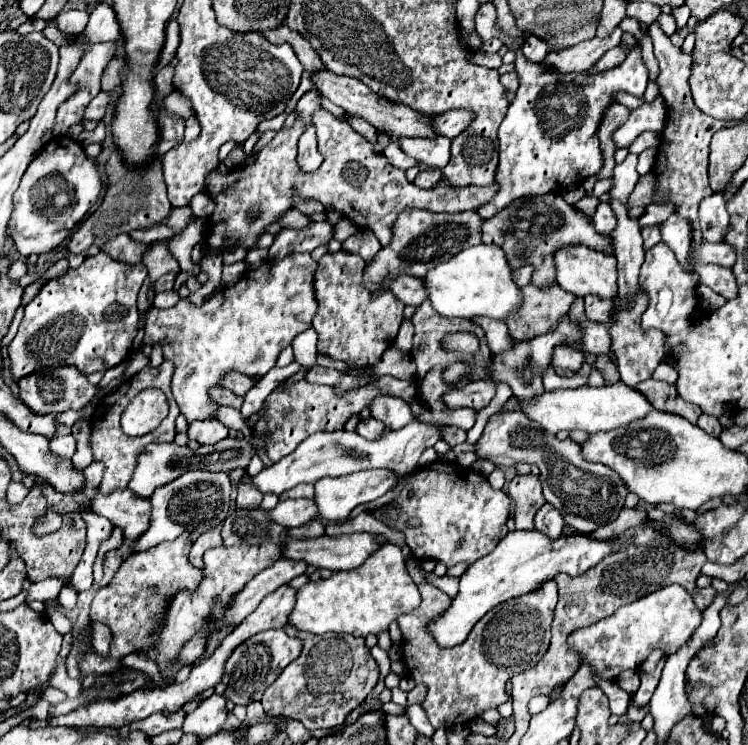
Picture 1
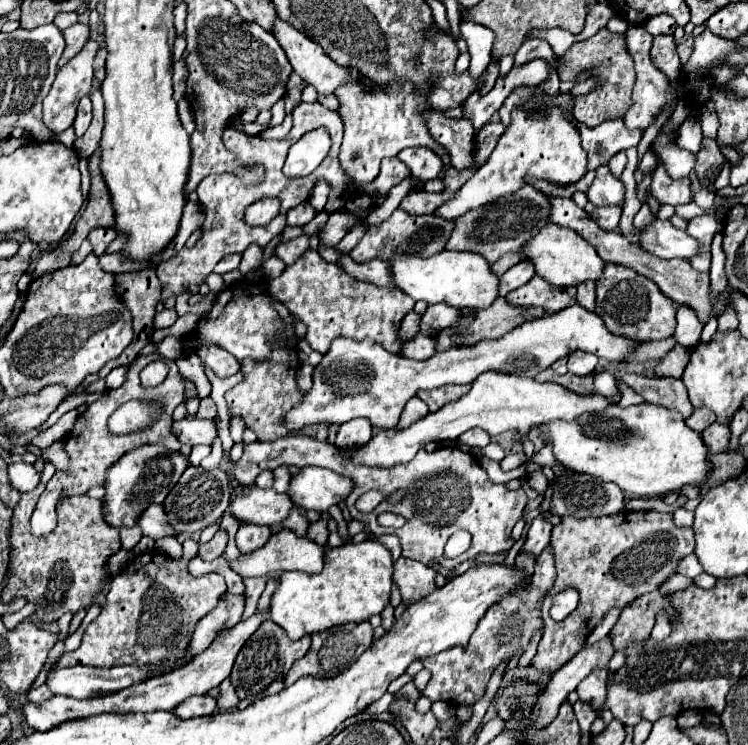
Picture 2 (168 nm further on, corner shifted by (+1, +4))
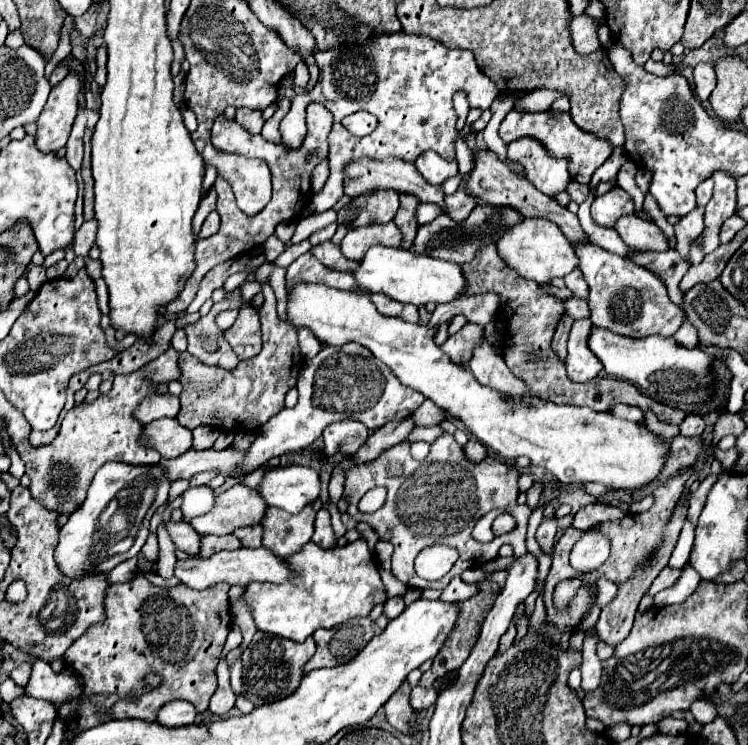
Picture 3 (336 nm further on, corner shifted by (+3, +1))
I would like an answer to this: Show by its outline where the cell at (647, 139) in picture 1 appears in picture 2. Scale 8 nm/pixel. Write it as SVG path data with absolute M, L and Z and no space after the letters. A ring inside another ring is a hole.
M649 148L643 155L639 164L639 168L643 174L647 174L655 169L657 162L657 154L653 149Z

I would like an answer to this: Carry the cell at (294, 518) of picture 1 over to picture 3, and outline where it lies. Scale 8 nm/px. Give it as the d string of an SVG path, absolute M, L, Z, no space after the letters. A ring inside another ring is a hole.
M239 484L219 494L215 510L195 518L191 526L199 534L231 534L237 528L261 524L267 508L267 502L257 490Z

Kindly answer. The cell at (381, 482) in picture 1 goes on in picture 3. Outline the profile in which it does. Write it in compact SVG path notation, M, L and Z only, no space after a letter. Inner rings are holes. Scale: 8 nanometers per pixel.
M285 466L271 470L267 468L259 492L269 506L277 506L291 514L297 514L307 504L319 500L321 478L317 470L309 466Z

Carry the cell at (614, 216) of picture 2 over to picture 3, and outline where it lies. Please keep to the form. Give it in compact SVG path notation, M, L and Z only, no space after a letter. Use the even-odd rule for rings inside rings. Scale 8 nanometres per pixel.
M619 186L603 196L595 196L591 204L591 218L597 226L613 228L615 222L627 214L633 214L633 198Z

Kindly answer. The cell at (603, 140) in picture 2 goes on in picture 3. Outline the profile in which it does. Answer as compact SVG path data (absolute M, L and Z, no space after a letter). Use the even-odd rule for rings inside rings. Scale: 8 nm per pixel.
M511 110L505 120L501 122L499 128L499 136L503 138L505 144L509 144L511 140L523 138L523 136L531 136L531 138L539 138L547 150L551 150L557 158L565 156L571 158L571 166L569 166L569 174L573 180L587 184L593 176L593 172L611 156L613 146L607 138L599 138L591 132L583 132L573 120L569 112L553 112L553 110L545 110L545 112L519 112L519 110ZM555 118L565 118L563 120L555 120Z

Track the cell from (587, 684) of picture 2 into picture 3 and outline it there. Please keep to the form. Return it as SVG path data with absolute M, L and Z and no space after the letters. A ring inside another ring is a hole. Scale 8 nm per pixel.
M585 634L585 644L583 644L583 662L581 662L581 672L583 672L583 680L581 680L581 690L591 692L599 688L601 682L601 660L595 654L595 646L597 646L597 638L595 634L589 636Z

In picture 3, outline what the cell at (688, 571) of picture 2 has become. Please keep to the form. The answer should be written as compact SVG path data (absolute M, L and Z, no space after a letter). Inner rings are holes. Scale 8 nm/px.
M665 566L665 568L659 572L659 576L655 578L655 582L651 584L651 588L649 588L647 594L655 596L657 592L669 588L671 584L675 584L675 580L677 580L681 574L683 574L683 568L671 568L671 566Z

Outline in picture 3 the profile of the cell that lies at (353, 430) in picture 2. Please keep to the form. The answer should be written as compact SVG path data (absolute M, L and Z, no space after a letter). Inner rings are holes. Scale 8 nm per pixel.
M355 420L335 422L327 426L327 430L323 432L323 440L325 440L323 450L327 456L333 456L333 454L353 456L365 444L367 436L369 436L369 430L361 422L355 422Z

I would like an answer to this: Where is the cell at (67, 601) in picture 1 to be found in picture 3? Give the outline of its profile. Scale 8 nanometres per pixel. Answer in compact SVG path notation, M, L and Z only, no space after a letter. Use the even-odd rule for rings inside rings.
M43 658L35 660L31 682L25 688L27 696L51 700L51 702L67 702L69 698L81 694L81 690L83 690L83 682L79 674L75 674L75 670L63 668L61 672L53 672Z

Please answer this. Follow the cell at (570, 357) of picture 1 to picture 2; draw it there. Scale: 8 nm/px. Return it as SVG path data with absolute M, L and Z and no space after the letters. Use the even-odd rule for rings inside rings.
M573 351L569 355L569 371L575 375L589 375L597 367L597 357L585 351Z

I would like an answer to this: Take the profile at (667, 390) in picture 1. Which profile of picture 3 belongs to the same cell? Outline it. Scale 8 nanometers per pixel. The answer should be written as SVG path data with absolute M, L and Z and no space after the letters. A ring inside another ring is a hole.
M487 246L475 262L463 264L463 270L467 272L467 282L471 282L471 290L467 294L485 294L485 292L499 292L501 294L501 318L509 324L507 340L503 340L505 348L505 362L509 370L527 382L539 398L551 400L555 404L571 404L571 406L587 406L591 410L609 410L615 402L623 402L629 406L639 406L641 410L653 410L659 420L669 424L679 424L685 420L685 412L679 408L671 408L663 402L655 402L653 398L641 394L635 384L623 382L619 378L593 378L583 384L575 384L565 374L565 364L559 362L559 358L551 350L551 338L557 328L557 320L563 314L563 302L545 294L537 282L525 280L515 268L509 268L505 260L497 254L495 246Z

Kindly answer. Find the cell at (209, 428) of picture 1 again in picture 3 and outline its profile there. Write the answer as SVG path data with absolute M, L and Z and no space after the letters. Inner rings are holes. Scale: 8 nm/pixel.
M159 418L143 428L143 442L159 450L163 458L177 458L191 450L193 434L175 418Z

